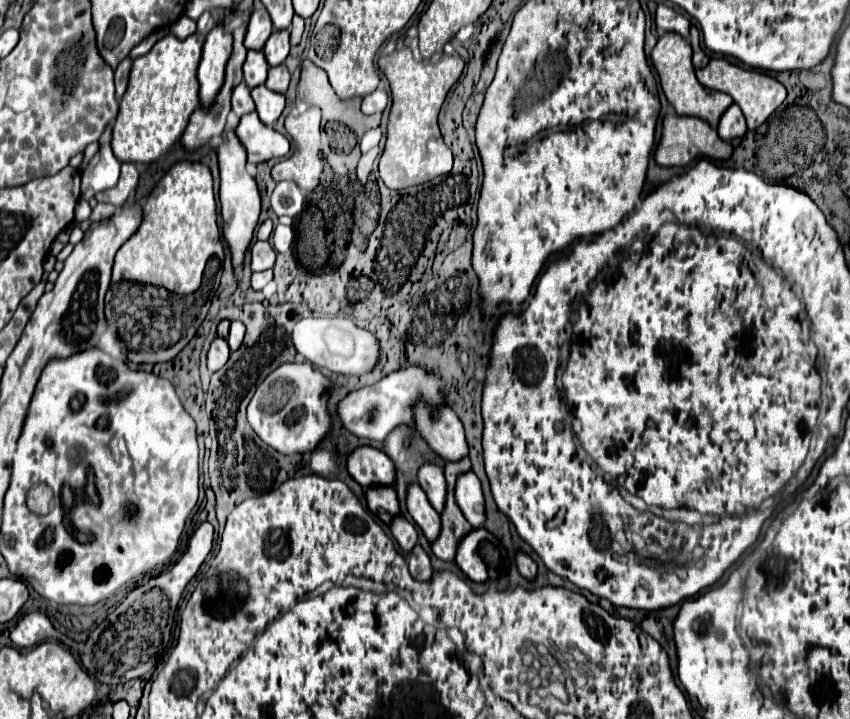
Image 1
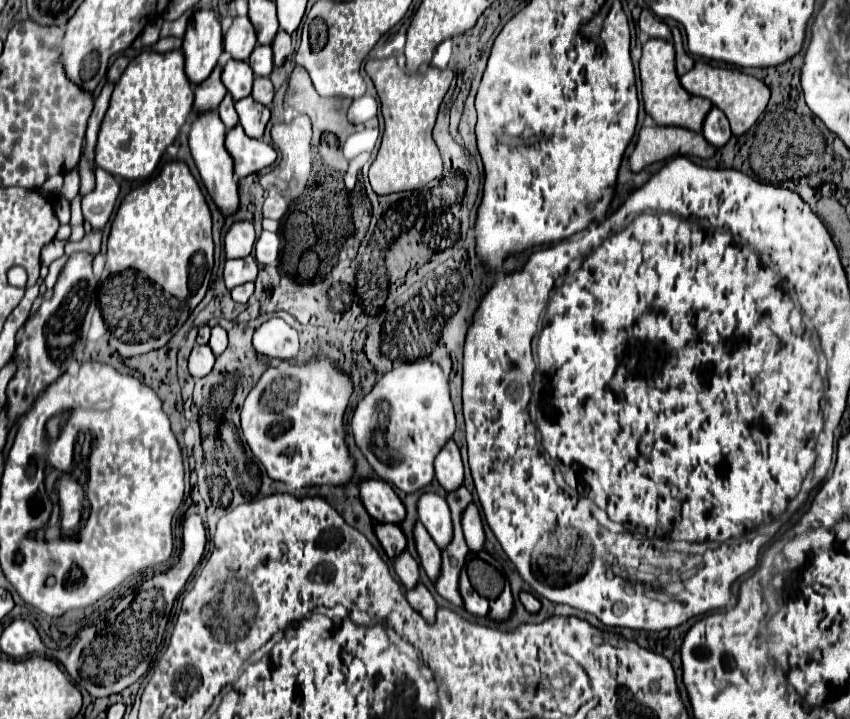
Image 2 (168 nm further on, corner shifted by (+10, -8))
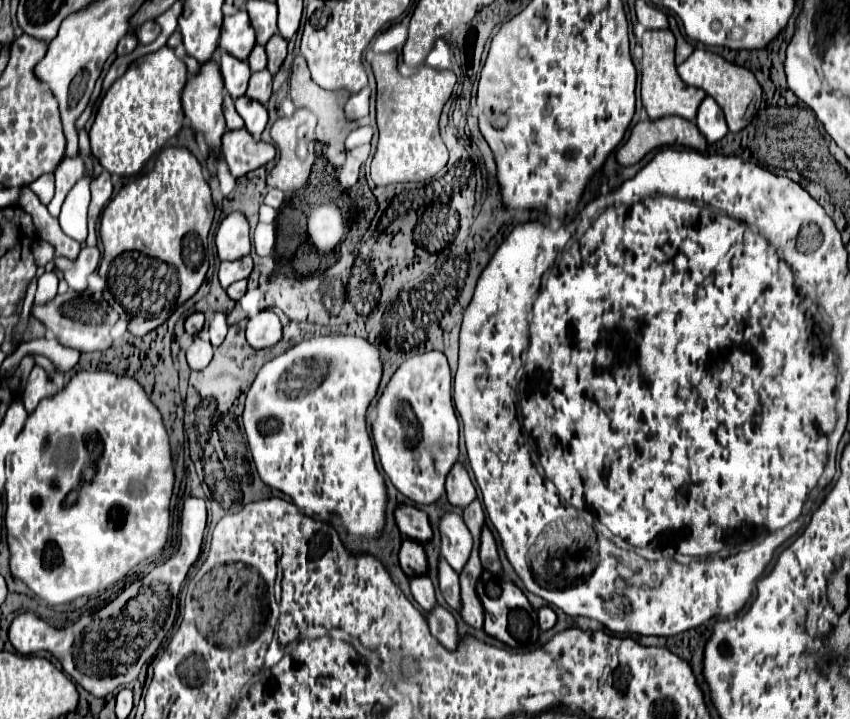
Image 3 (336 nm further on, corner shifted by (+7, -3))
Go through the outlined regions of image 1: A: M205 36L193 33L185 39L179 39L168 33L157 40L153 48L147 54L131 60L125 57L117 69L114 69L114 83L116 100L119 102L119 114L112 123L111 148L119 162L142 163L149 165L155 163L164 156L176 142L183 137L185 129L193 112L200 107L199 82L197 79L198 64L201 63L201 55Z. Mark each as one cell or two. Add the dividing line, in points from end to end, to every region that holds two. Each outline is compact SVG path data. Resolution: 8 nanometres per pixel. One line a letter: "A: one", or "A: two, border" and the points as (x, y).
A: two, border (132, 61), (127, 87), (119, 102)

